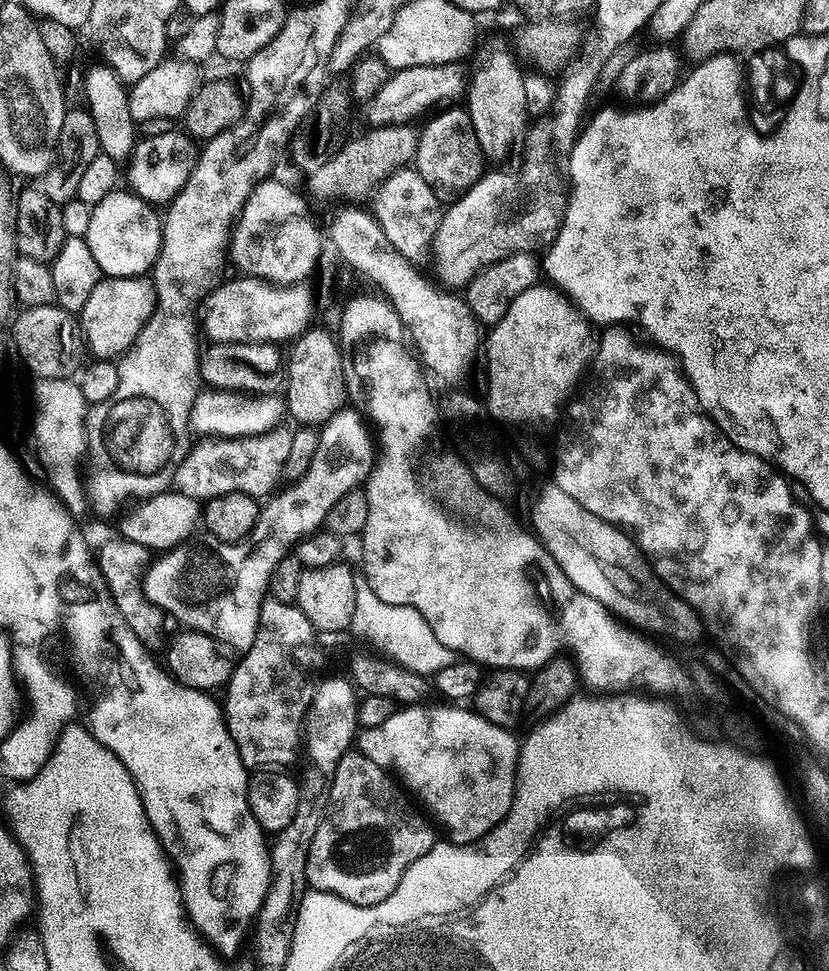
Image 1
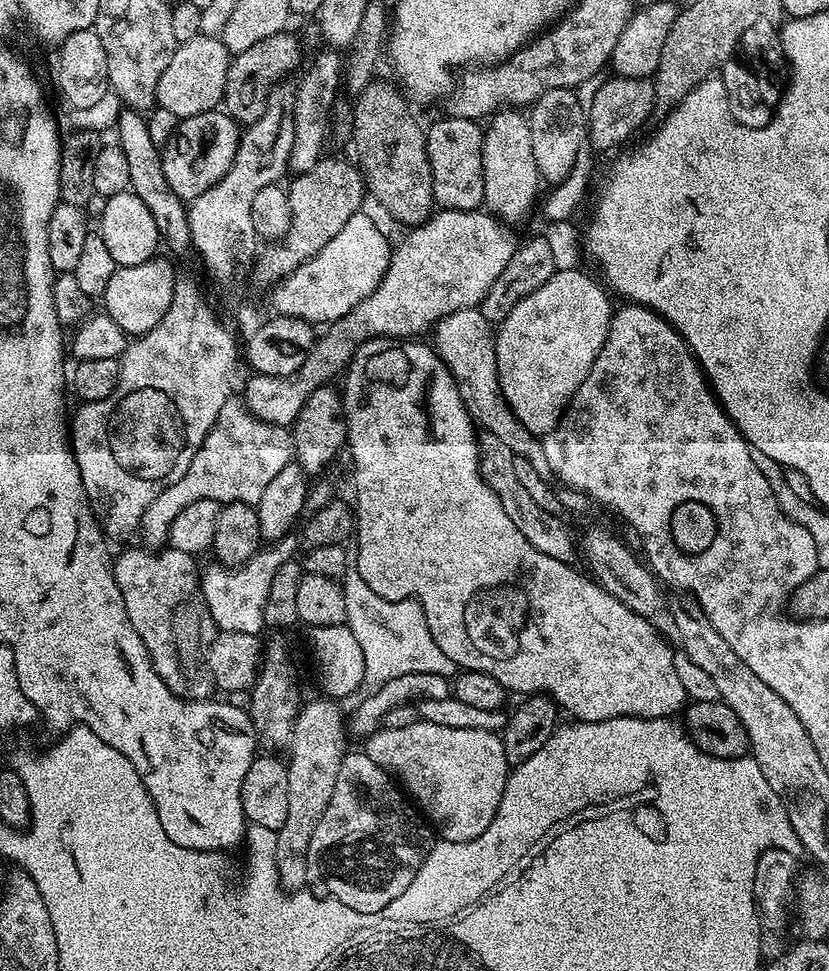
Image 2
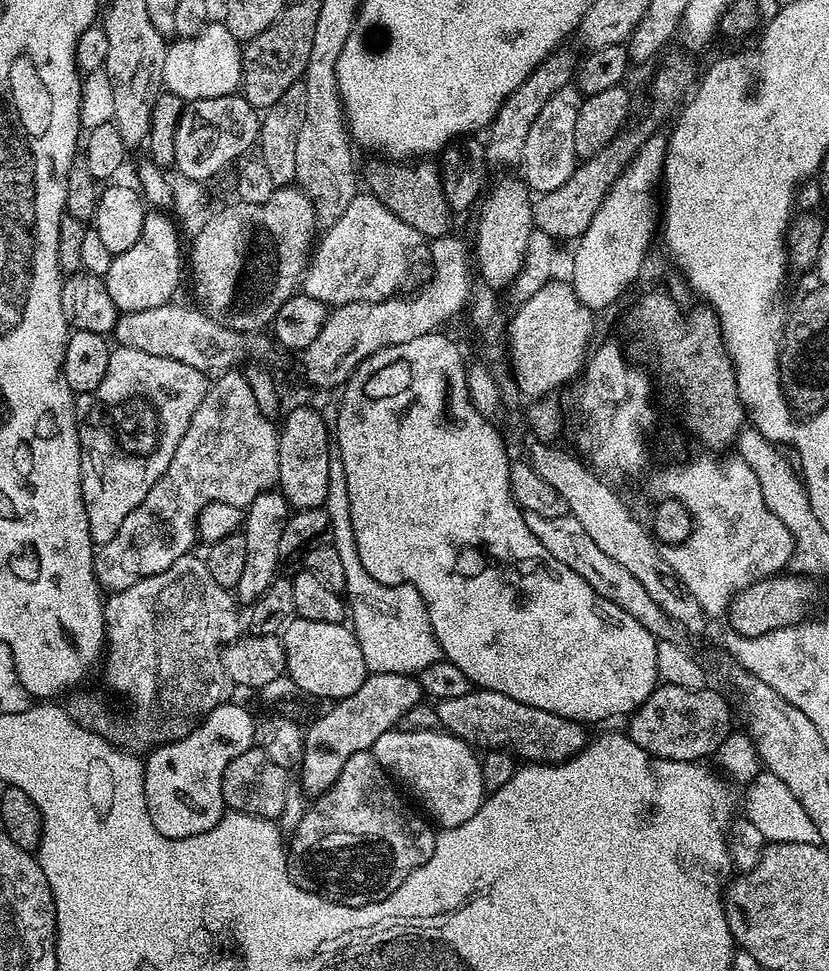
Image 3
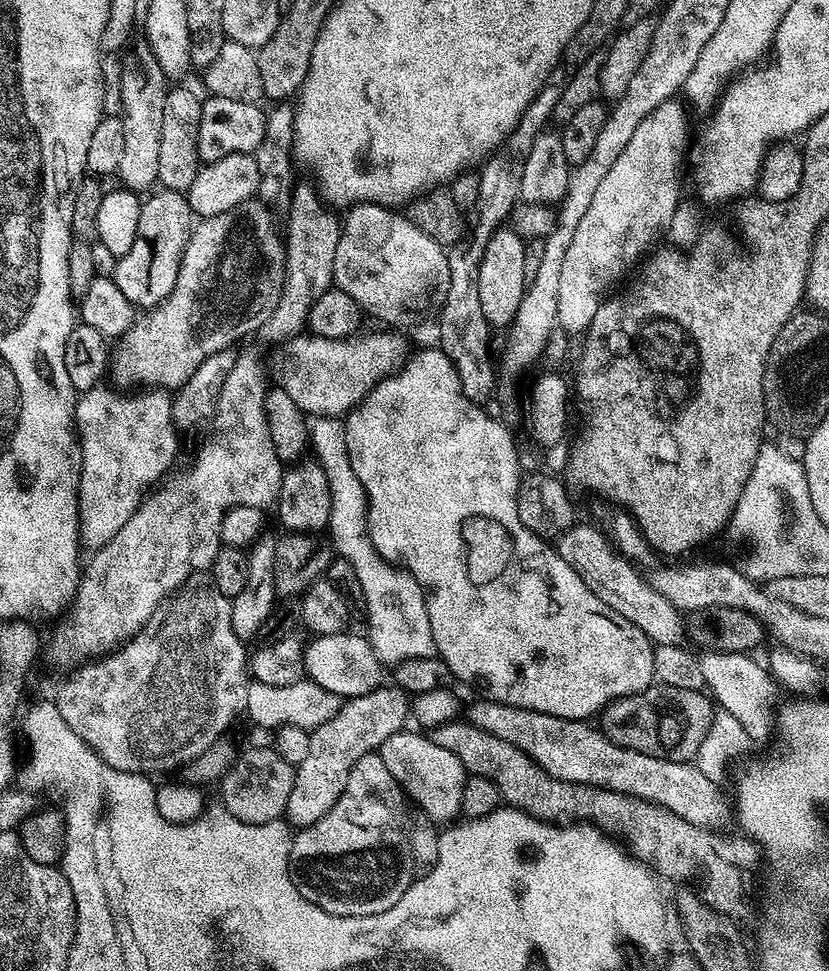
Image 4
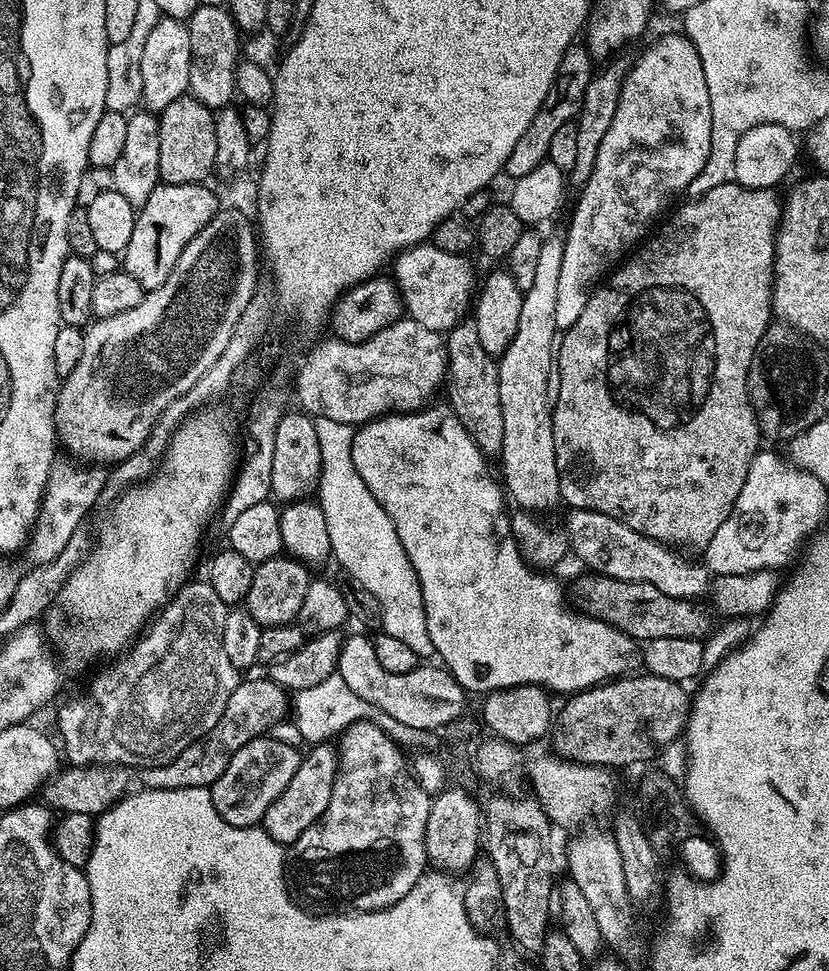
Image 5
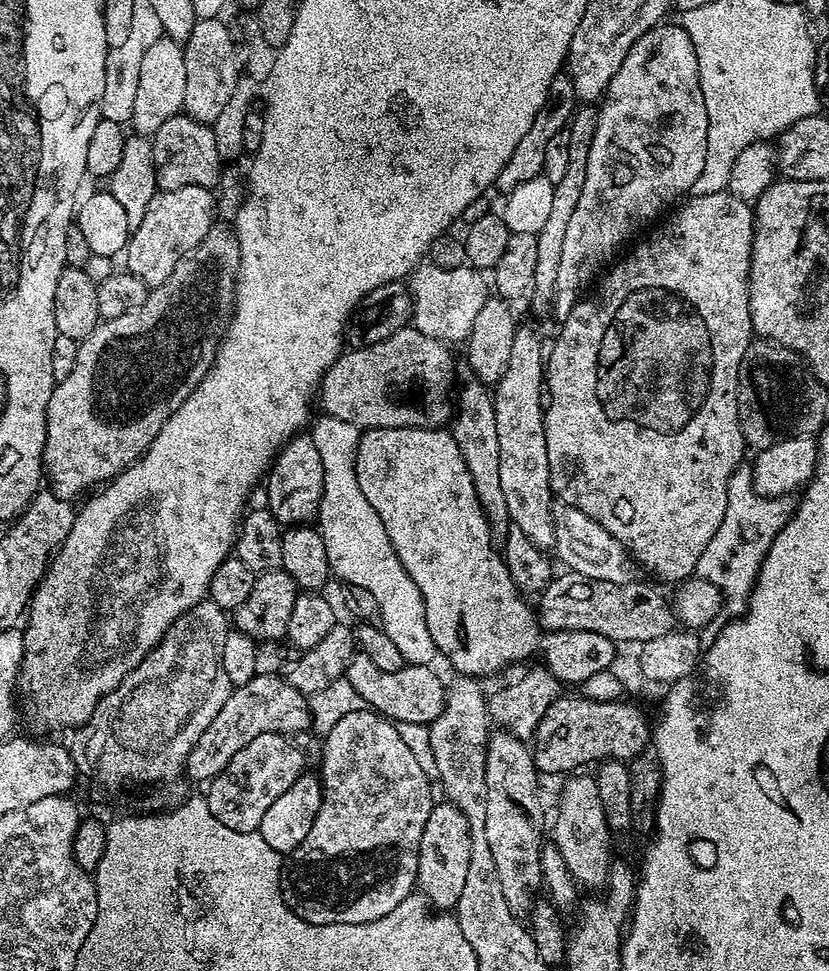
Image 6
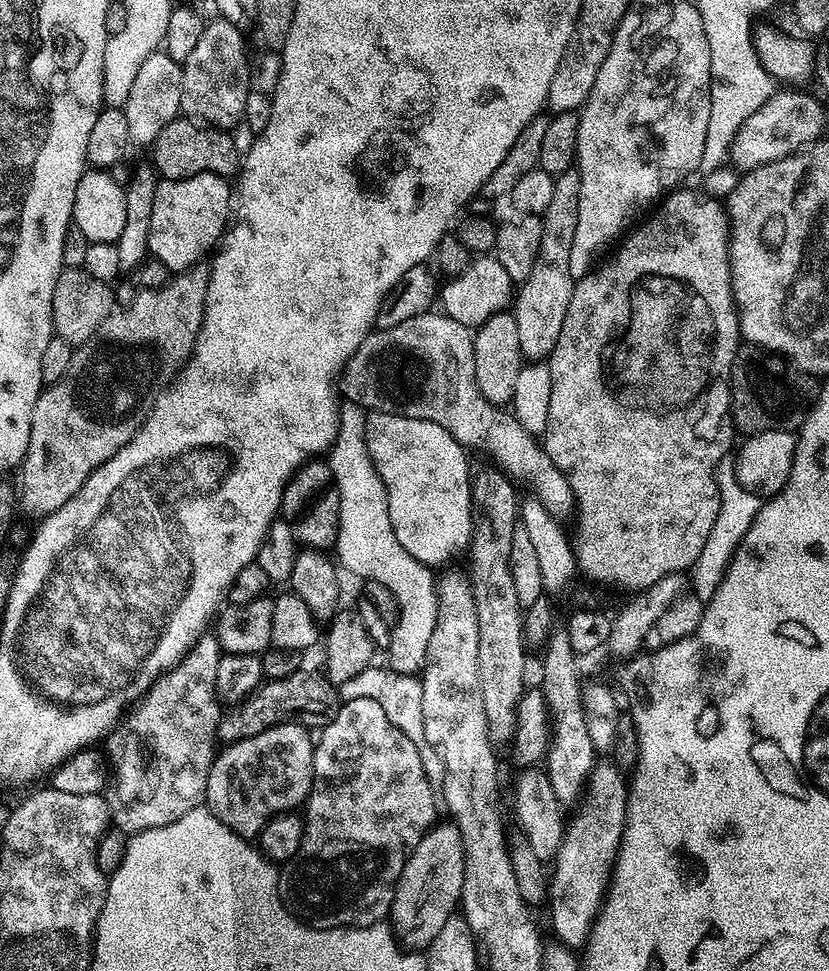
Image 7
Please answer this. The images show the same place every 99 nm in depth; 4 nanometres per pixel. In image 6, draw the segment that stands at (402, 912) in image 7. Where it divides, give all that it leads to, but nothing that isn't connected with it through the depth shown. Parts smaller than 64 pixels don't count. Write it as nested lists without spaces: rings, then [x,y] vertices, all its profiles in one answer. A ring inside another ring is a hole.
[[[438,802],[433,805],[419,842],[417,887],[433,907],[450,910],[456,906],[466,884],[472,834],[468,819],[460,808],[451,802],[443,803]]]

